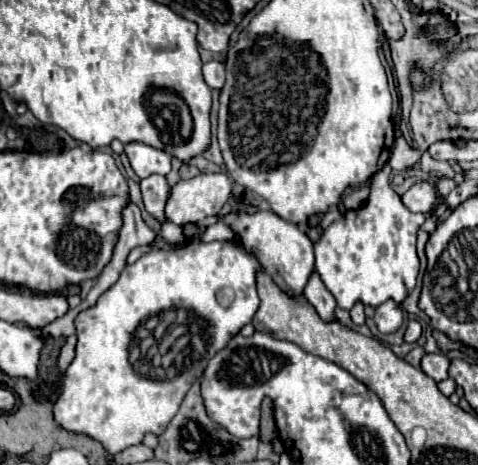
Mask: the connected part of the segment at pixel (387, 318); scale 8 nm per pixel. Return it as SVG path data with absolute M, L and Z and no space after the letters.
M385 301L375 309L375 323L381 333L395 333L403 325L403 311L395 301Z

